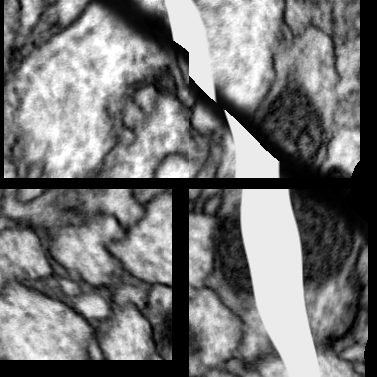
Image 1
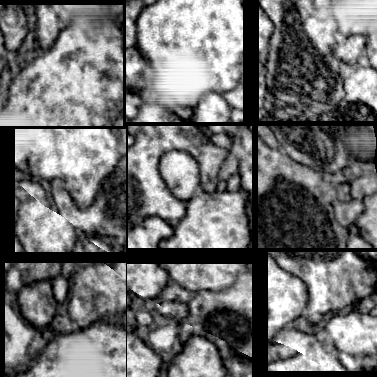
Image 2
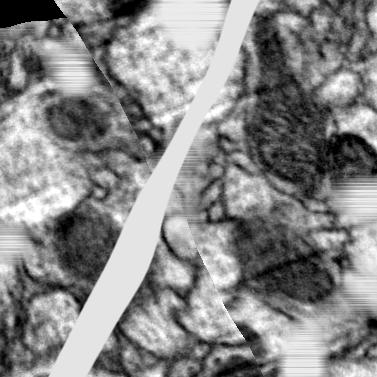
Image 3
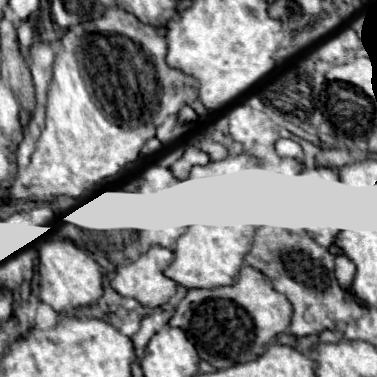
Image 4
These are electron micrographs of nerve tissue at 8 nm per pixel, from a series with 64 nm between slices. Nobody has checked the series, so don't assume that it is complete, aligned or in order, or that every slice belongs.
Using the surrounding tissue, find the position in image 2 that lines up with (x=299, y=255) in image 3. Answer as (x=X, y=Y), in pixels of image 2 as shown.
(x=312, y=225)

